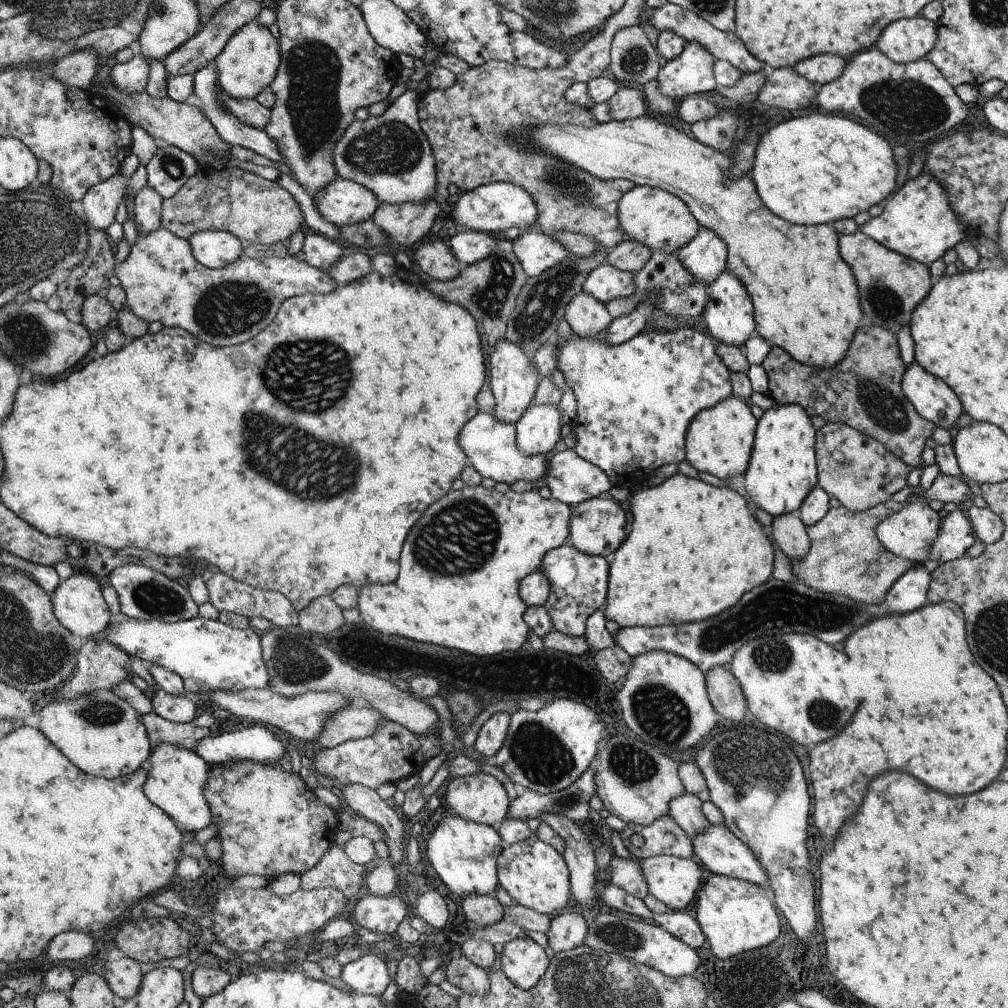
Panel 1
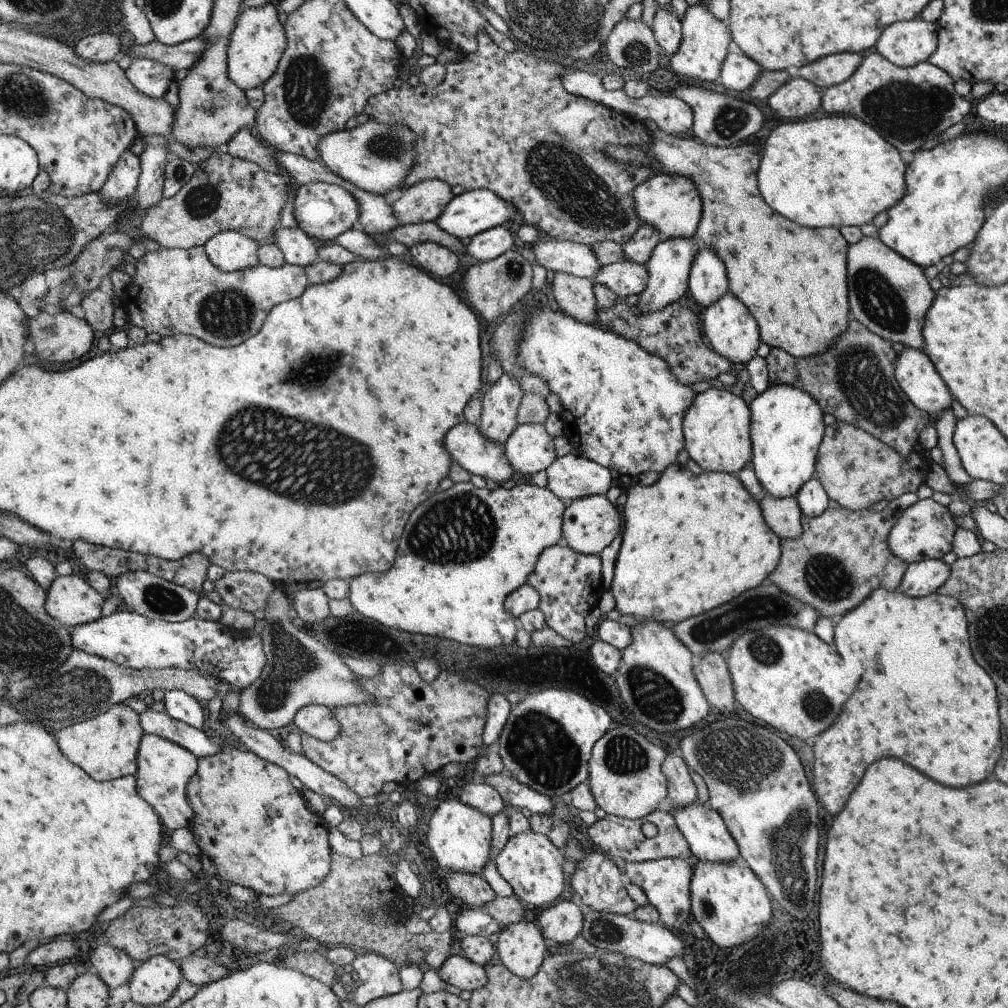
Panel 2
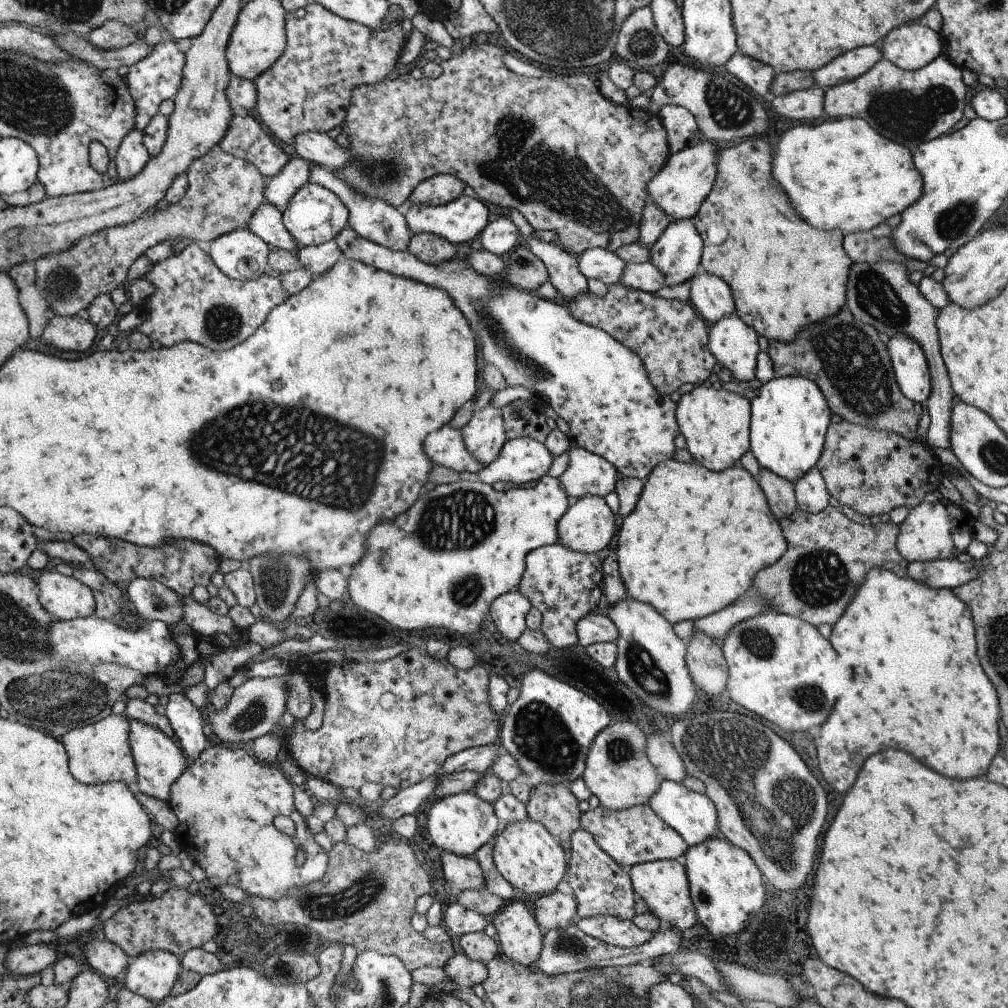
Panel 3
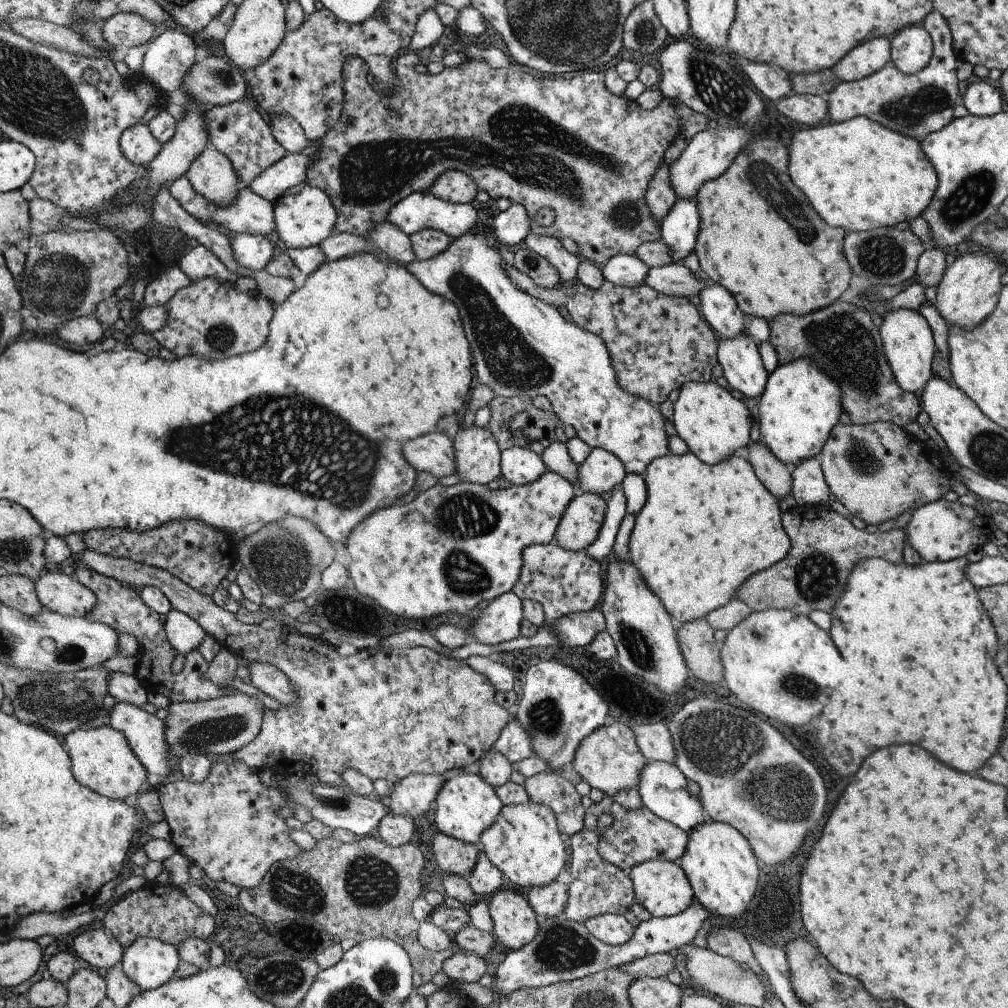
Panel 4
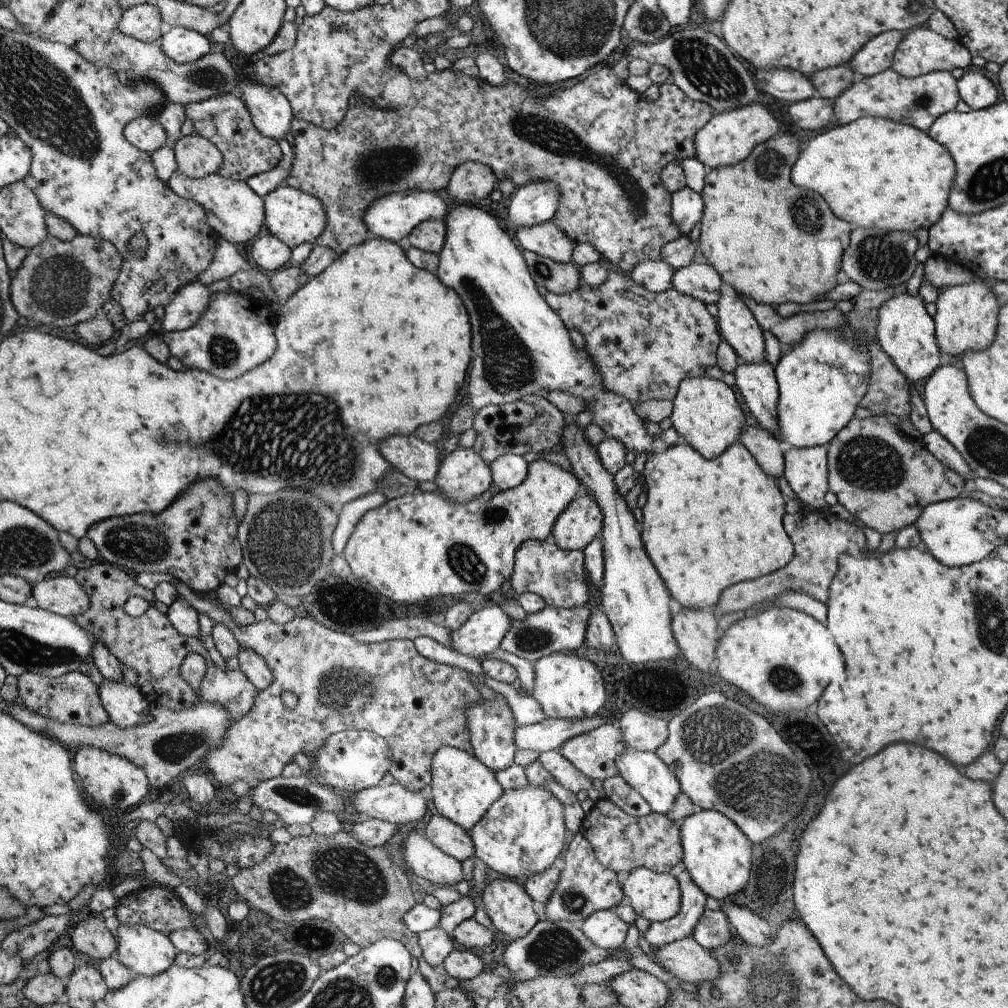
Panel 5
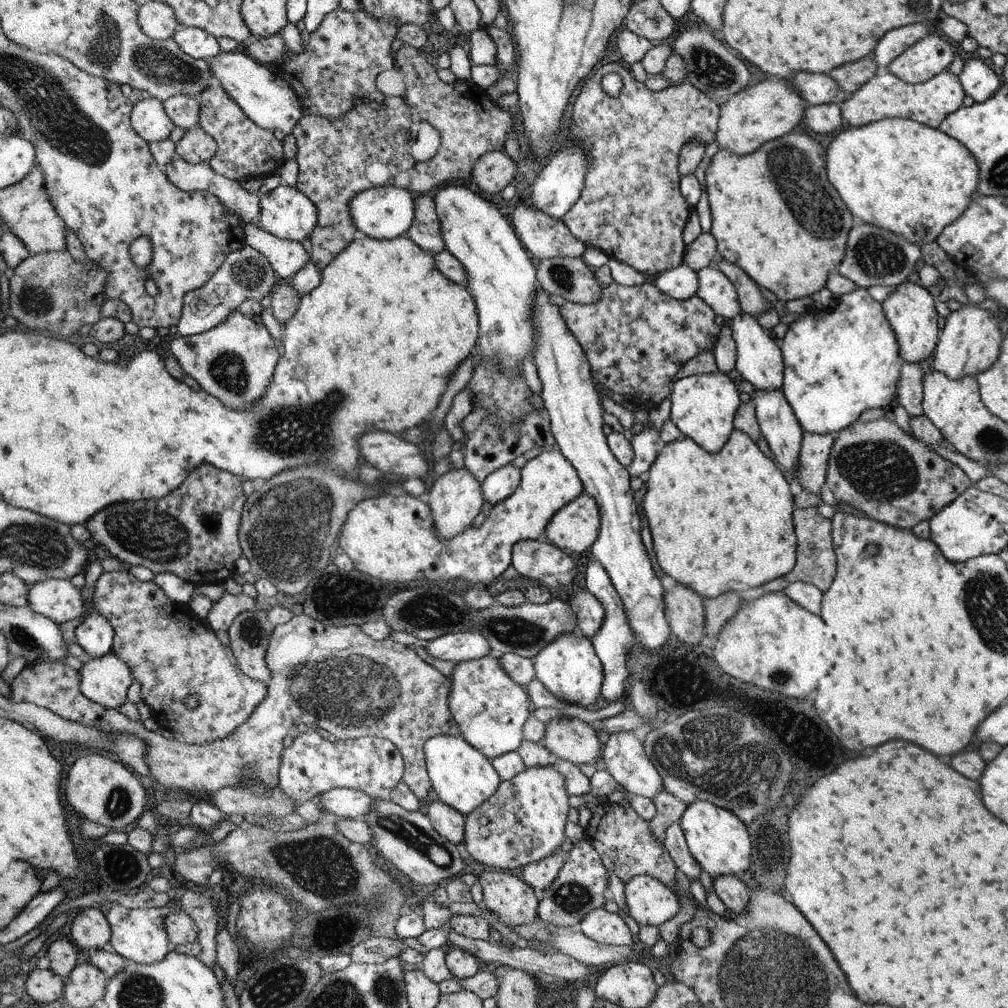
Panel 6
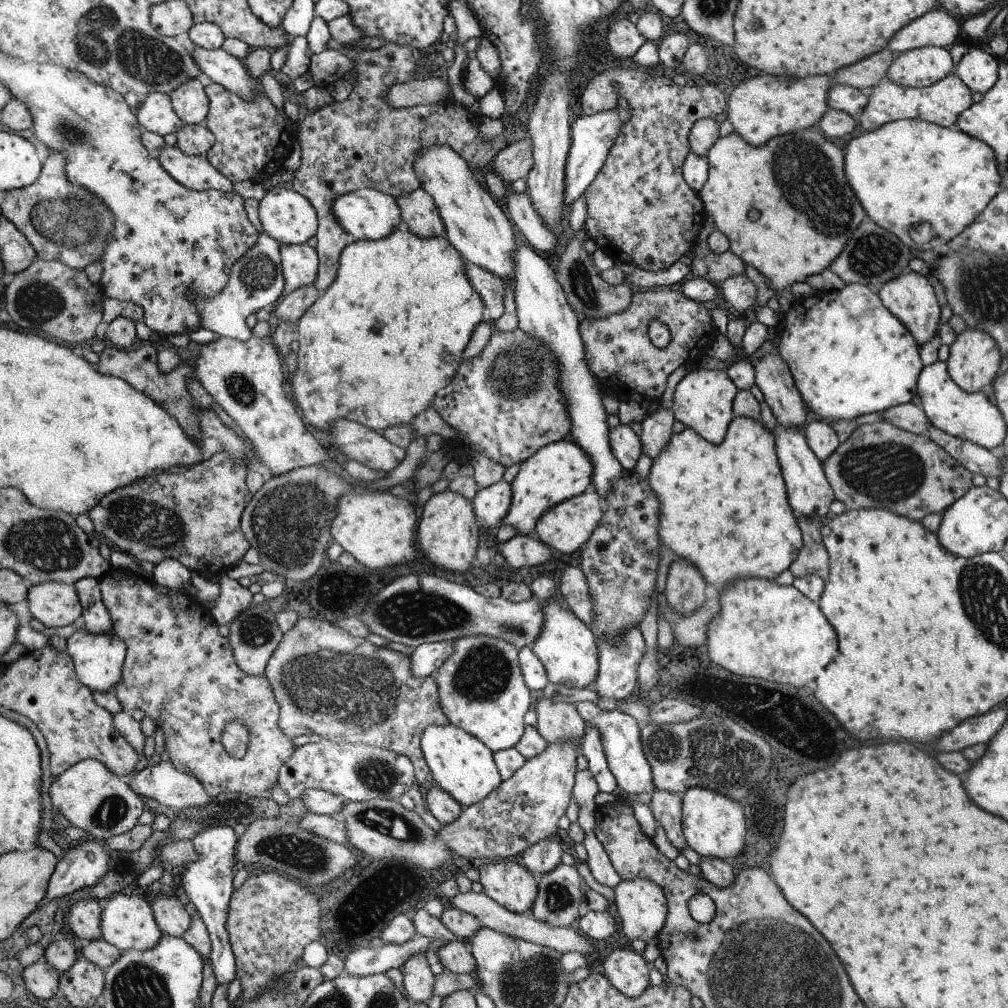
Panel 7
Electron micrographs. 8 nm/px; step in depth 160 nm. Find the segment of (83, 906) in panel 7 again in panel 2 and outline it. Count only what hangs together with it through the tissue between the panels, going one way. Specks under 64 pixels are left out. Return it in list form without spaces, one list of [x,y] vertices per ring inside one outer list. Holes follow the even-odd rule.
[[[98,946],[90,952],[90,967],[111,990],[130,984],[137,964],[123,951],[112,946]]]

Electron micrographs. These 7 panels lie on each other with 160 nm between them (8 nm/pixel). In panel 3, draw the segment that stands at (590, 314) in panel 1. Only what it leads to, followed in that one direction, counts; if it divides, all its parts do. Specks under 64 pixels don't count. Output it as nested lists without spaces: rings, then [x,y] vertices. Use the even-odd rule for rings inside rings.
[[[510,210],[510,219],[515,222],[522,234],[521,244],[529,248],[547,266],[549,282],[560,296],[562,294],[562,297],[571,303],[578,295],[589,290],[588,279],[578,270],[578,262],[574,255],[553,245],[550,240],[536,240],[533,228],[518,210]]]

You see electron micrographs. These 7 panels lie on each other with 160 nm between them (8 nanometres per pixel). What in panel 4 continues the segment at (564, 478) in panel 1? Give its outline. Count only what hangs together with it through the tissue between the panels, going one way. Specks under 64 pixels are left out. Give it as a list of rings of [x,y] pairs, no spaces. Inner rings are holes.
[[[594,447],[578,468],[577,493],[610,492],[618,487],[627,474],[623,462],[608,449]]]

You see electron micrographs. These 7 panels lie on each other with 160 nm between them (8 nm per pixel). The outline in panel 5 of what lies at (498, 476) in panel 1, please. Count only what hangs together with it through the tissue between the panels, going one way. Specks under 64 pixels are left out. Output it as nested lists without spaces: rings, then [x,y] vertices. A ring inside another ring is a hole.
[[[392,435],[380,444],[380,452],[392,468],[418,483],[434,481],[439,472],[440,444],[427,443],[416,435]]]

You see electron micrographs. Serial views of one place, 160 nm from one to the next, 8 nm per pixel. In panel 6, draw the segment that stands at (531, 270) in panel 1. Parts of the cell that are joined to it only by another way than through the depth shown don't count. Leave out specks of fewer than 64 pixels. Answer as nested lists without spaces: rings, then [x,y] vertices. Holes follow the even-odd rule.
[[[684,263],[672,270],[661,272],[651,281],[665,295],[683,301],[692,298],[699,289],[698,273]]]

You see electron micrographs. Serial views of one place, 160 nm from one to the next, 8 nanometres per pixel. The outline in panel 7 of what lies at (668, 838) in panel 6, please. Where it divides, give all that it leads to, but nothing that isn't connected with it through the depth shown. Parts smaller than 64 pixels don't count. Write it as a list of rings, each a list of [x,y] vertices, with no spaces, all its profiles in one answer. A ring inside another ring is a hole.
[[[655,789],[653,791],[651,802],[649,803],[649,808],[654,815],[655,820],[660,822],[664,828],[664,832],[666,832],[666,836],[668,836],[670,842],[677,848],[680,852],[680,849],[687,844],[685,836],[683,835],[683,830],[681,827],[681,806],[683,797],[685,793],[673,793],[672,791],[665,791],[662,789]]]

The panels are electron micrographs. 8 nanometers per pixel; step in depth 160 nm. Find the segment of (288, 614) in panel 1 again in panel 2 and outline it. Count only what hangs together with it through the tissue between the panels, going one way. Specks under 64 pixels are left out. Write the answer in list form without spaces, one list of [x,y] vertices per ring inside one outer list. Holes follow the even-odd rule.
[[[226,572],[214,584],[222,605],[252,614],[260,609],[265,610],[274,587],[266,576],[256,572]]]

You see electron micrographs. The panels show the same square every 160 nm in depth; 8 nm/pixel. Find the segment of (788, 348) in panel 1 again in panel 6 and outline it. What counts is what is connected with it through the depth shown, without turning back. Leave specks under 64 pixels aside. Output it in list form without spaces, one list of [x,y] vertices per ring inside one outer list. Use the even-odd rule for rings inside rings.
[[[790,133],[765,142],[760,148],[747,155],[737,155],[728,149],[719,149],[707,164],[707,168],[705,168],[706,194],[708,194],[713,220],[710,233],[716,239],[719,253],[728,262],[738,265],[746,272],[768,296],[772,299],[780,300],[780,302],[788,302],[788,300],[794,300],[795,298],[810,296],[814,292],[822,290],[828,280],[829,272],[834,270],[834,268],[838,268],[838,264],[844,258],[844,253],[846,252],[846,240],[850,228],[854,226],[854,218],[848,212],[846,204],[836,194],[836,190],[832,190],[832,184],[828,184],[828,176],[826,176],[824,168],[826,168],[826,152],[824,152],[824,146],[818,140],[810,138],[810,136]]]

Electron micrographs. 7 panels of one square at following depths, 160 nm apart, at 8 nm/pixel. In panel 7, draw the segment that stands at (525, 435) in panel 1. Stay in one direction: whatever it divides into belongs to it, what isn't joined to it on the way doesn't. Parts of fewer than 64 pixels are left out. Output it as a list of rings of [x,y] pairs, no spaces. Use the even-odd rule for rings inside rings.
[[[503,479],[492,486],[478,490],[472,502],[478,527],[497,531],[503,524],[504,516],[511,510],[510,483]]]

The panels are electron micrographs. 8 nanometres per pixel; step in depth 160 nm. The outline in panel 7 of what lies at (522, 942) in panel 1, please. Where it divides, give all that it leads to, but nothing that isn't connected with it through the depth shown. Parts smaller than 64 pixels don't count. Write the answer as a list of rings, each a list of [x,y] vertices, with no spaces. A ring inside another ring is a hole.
[[[515,859],[488,862],[480,867],[483,893],[498,905],[515,913],[529,912],[537,898],[536,880],[531,869]]]

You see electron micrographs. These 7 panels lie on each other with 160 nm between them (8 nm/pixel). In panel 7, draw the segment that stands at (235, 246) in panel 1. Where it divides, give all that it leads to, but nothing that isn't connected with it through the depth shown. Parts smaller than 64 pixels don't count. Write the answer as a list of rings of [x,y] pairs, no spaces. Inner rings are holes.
[[[280,243],[280,266],[285,279],[284,292],[281,298],[286,298],[286,294],[295,292],[296,288],[303,288],[315,283],[319,275],[319,254],[312,246],[305,244],[286,245]]]

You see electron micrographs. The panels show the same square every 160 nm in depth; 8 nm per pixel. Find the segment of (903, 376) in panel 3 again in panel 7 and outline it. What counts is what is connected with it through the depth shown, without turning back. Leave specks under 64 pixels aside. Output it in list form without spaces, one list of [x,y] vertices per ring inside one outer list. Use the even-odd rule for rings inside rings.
[[[908,269],[884,283],[878,294],[884,306],[912,333],[919,346],[927,343],[935,335],[941,309],[929,276]]]

